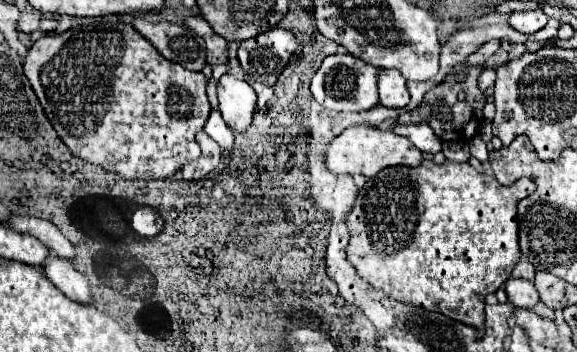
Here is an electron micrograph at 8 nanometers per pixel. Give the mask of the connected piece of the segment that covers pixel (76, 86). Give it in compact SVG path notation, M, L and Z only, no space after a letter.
M102 22L94 28L78 26L62 34L44 34L26 54L24 74L68 150L120 178L160 180L200 158L200 146L194 136L204 128L210 114L210 102L206 98L208 78L202 72L192 72L166 60L150 46L132 24Z

